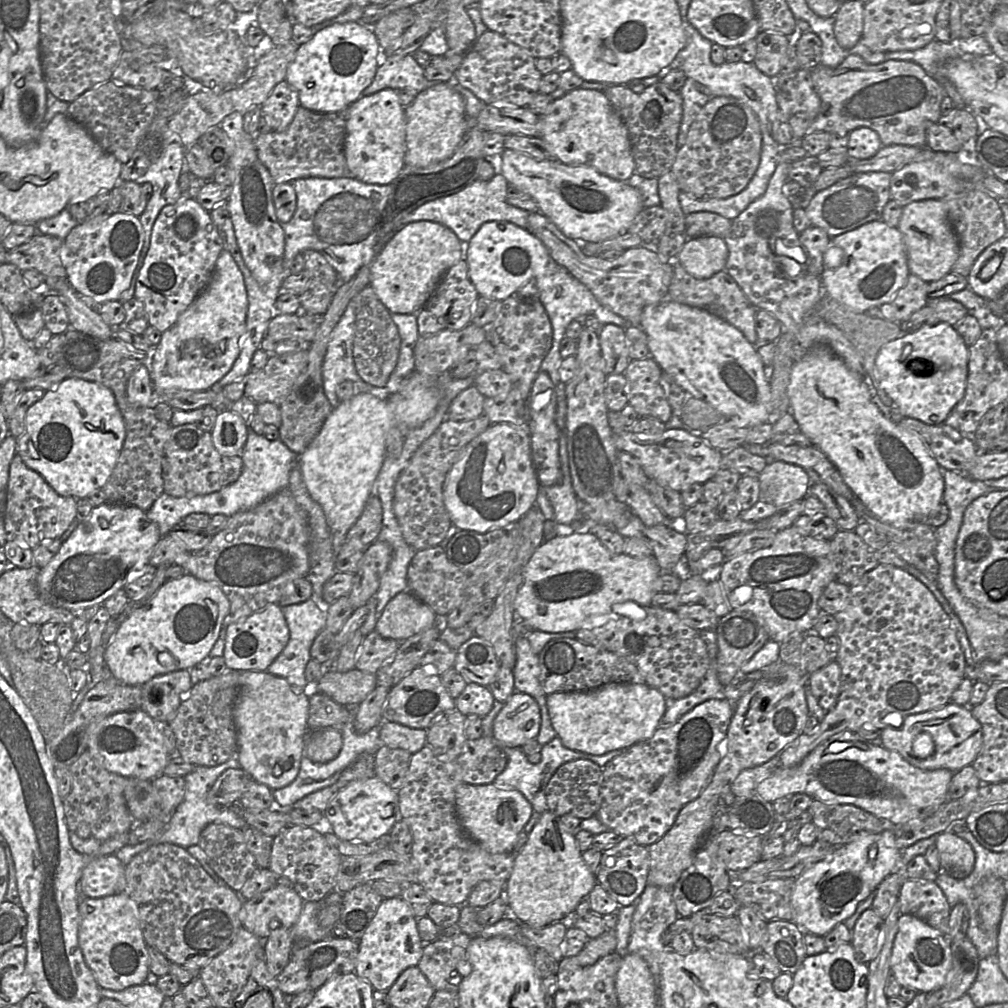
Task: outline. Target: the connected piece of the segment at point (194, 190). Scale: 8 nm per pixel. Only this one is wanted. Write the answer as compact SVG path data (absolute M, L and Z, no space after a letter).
M156 114L152 123L150 124L146 134L139 142L131 159L122 165L120 172L120 181L133 181L137 184L144 184L149 182L152 184L153 192L151 198L148 200L145 210L139 216L141 226L143 228L143 246L140 252L140 260L134 270L130 286L127 290L121 293L120 302L124 303L135 295L135 287L138 279L139 272L143 265L144 259L150 246L150 239L153 224L158 217L163 207L175 204L180 201L184 196L196 198L200 188L207 181L197 178L189 171L190 187L188 194L184 195L179 187L179 177L181 175L181 168L184 162L184 148L178 134L171 131L168 127L169 118Z

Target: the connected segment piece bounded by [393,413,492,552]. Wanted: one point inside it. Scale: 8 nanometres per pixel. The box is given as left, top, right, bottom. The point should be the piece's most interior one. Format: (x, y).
(418, 503)

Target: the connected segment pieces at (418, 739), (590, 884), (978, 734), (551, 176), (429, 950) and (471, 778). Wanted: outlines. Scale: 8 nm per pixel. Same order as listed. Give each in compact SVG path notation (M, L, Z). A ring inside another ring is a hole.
M382 721L379 738L390 748L401 748L415 753L426 745L427 729L411 728L400 723Z
M547 810L542 813L528 834L523 848L514 853L514 865L504 886L504 898L508 910L515 919L531 927L541 928L551 923L568 920L573 916L577 905L586 899L597 883L594 873L582 859L574 834L567 831L560 817Z
M952 702L943 707L908 715L900 727L887 726L880 731L882 746L898 752L911 765L922 770L948 769L957 772L966 766L972 766L982 746L982 727L972 715L970 706L959 706ZM922 732L929 733L935 749L928 757L917 757L913 752L913 742Z
M505 149L501 155L501 174L508 184L529 194L539 211L573 240L601 242L627 233L636 216L644 209L642 196L636 188L589 166L566 165L555 159L537 161L510 149Z
M460 932L455 937L438 938L425 943L418 967L436 991L458 991L462 977L458 964L466 960L466 951L471 937Z
M484 736L467 739L457 760L462 767L463 782L472 785L491 784L507 765L504 750L495 745L493 739Z

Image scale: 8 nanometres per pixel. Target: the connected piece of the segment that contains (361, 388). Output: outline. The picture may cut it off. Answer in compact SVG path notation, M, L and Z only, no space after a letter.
M352 300L330 335L322 365L324 394L333 409L340 403L336 388L346 380L353 383L354 395L371 393L381 399L386 399L391 395L386 387L374 387L364 382L358 375L353 360L354 334L355 313Z

